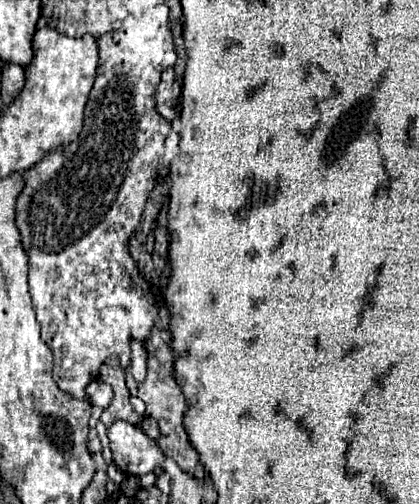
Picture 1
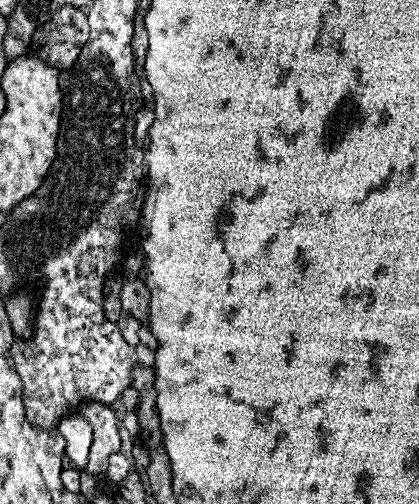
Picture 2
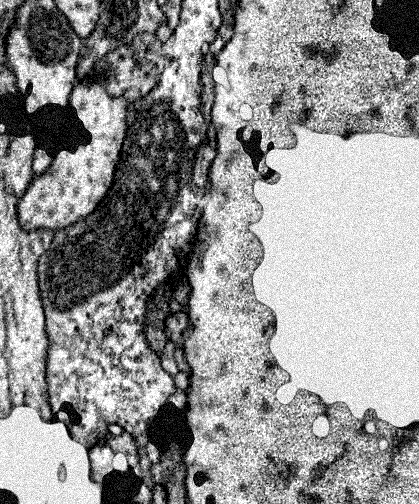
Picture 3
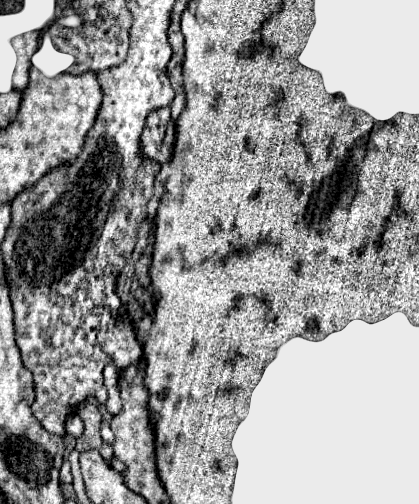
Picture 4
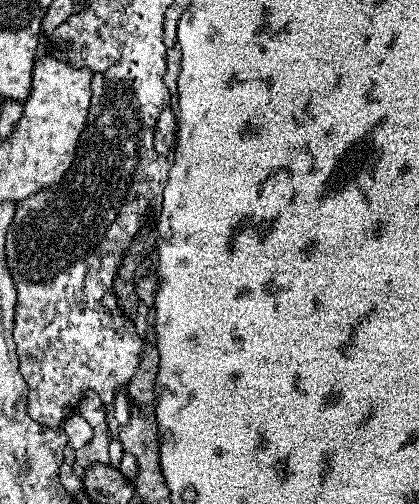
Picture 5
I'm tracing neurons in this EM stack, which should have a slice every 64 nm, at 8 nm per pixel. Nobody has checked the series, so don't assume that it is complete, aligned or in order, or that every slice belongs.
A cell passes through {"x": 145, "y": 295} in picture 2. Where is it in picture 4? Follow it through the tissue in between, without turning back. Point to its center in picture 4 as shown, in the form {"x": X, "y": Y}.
{"x": 142, "y": 270}

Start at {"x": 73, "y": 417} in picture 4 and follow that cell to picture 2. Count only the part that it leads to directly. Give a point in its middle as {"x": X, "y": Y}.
{"x": 79, "y": 434}

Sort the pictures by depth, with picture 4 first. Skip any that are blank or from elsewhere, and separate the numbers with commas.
4, 1, 5, 3, 2

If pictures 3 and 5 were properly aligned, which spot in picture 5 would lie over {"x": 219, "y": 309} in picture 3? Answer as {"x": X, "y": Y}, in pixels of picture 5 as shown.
{"x": 189, "y": 274}

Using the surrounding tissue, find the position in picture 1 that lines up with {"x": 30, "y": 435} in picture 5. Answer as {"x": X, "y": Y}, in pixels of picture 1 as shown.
{"x": 55, "y": 403}

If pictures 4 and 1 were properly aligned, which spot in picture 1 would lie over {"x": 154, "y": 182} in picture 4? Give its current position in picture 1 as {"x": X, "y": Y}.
{"x": 163, "y": 143}

